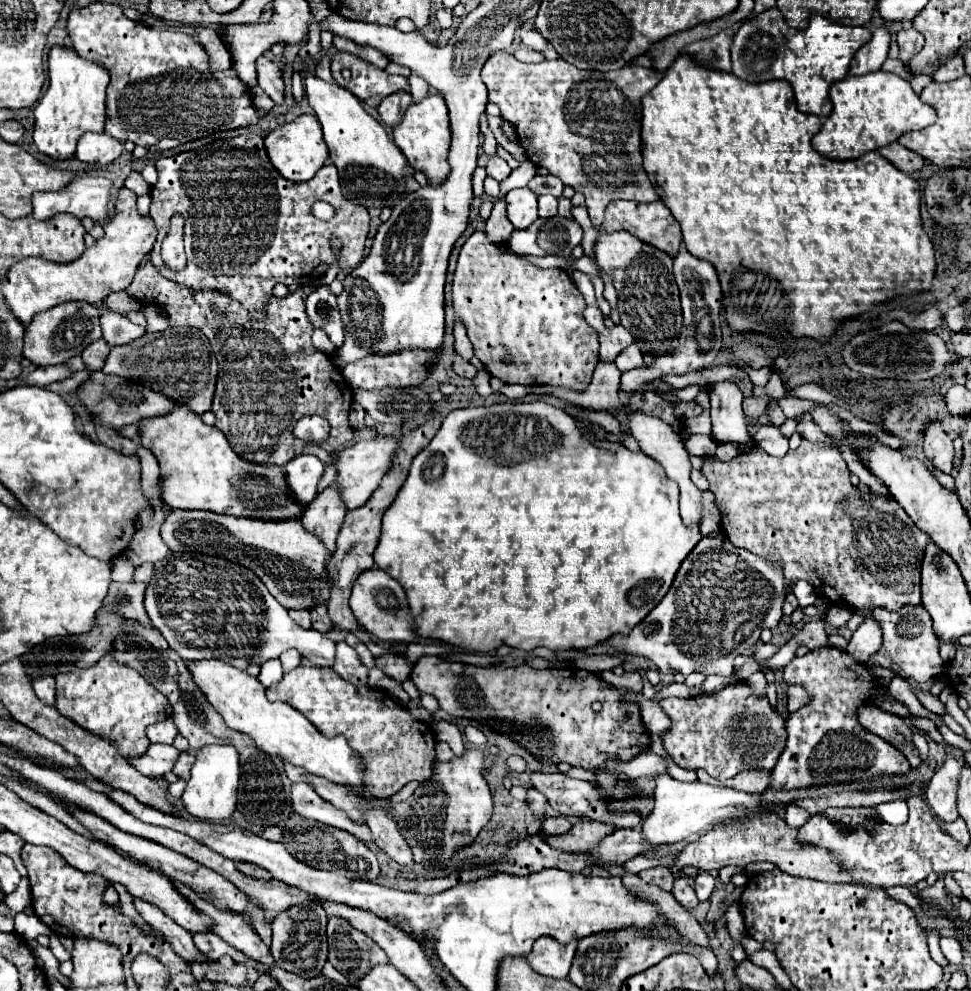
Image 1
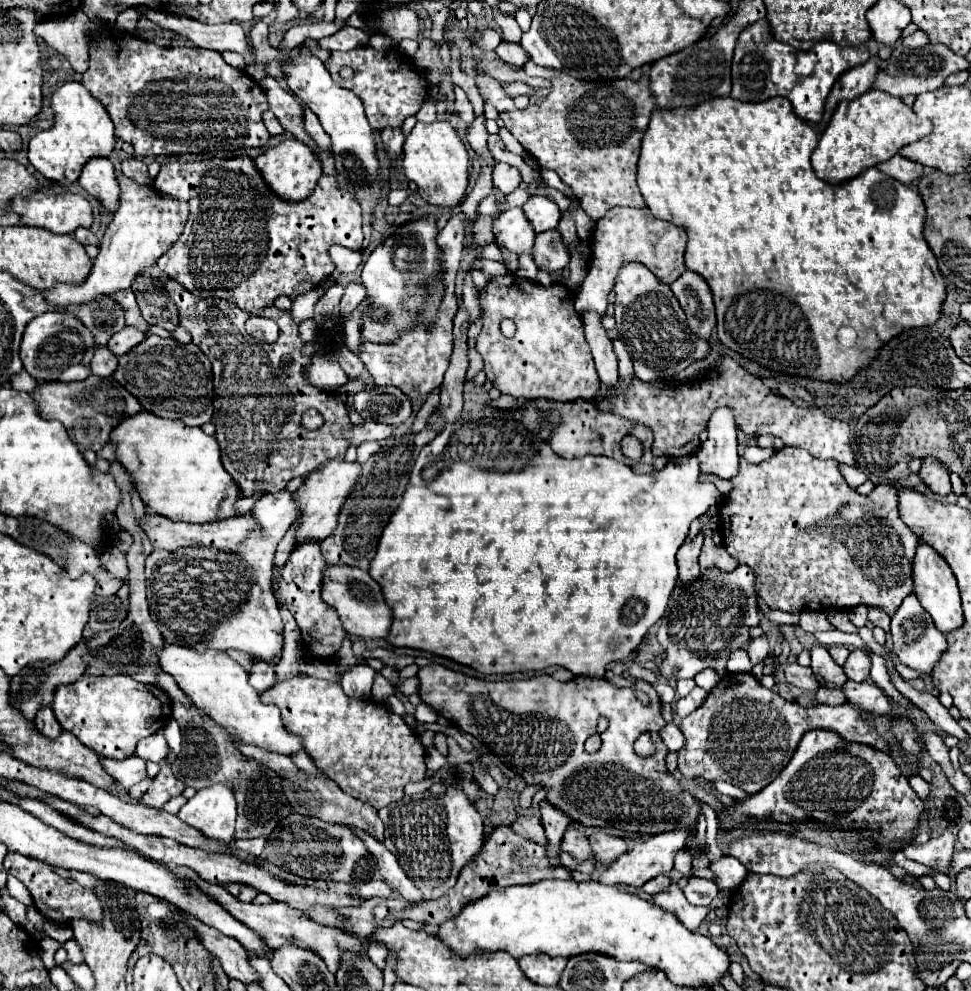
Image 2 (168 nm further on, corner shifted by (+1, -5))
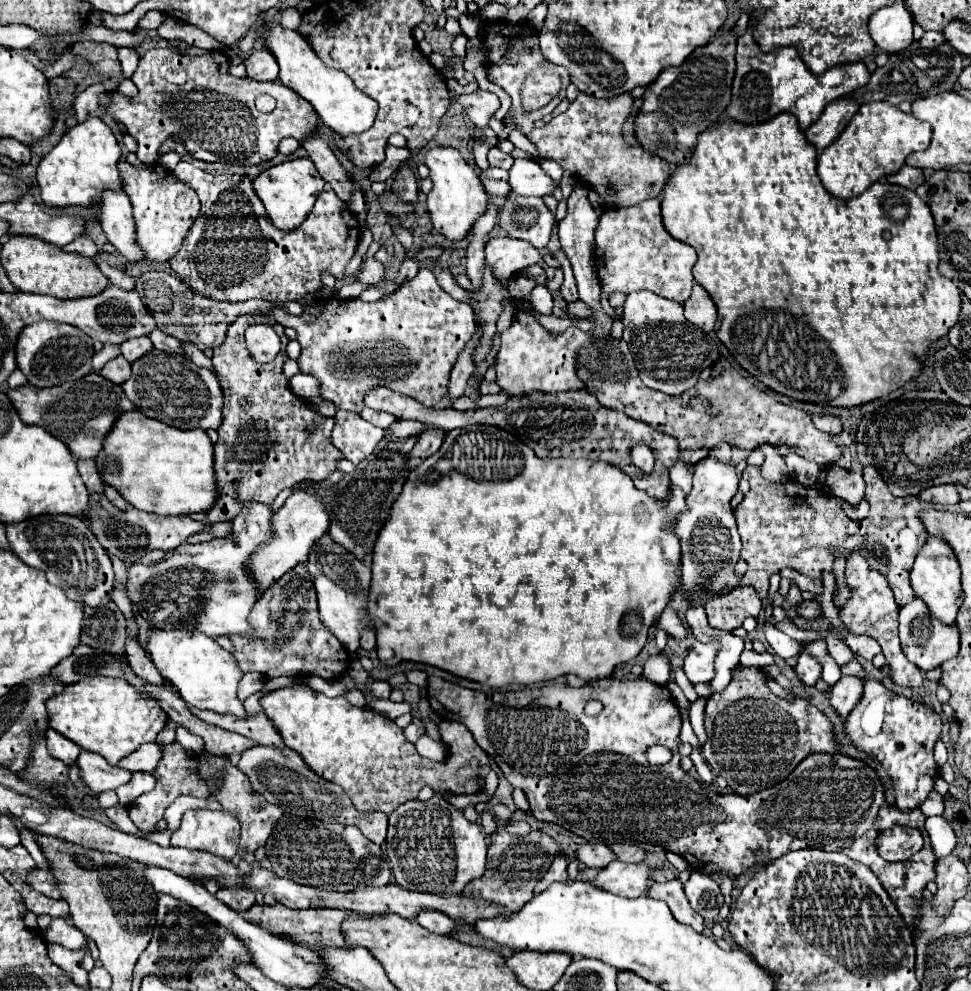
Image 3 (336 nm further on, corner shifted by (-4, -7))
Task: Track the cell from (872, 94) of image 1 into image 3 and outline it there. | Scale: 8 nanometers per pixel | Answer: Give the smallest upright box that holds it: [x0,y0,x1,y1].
[818,102,932,198]

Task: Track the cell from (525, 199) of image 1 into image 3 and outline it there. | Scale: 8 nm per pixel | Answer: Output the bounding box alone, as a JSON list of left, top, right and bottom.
[486,236,542,282]

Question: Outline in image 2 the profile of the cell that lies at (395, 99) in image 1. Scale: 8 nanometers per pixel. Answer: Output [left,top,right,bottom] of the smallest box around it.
[381,128,405,158]

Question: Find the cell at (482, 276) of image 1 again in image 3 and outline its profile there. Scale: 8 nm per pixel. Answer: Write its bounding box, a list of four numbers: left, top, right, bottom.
[496,304,590,396]

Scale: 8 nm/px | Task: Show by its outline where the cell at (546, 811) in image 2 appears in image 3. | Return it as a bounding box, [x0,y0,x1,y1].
[534,854,568,894]

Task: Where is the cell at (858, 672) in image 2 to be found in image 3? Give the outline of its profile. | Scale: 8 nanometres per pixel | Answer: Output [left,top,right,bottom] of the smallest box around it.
[830,676,862,716]

